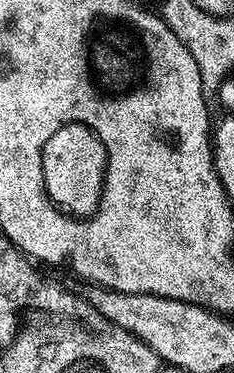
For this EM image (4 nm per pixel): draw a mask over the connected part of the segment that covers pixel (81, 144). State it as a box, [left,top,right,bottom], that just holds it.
[41,123,108,218]

